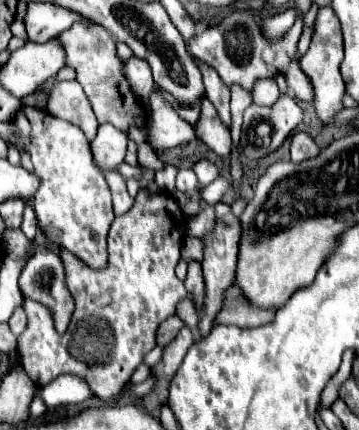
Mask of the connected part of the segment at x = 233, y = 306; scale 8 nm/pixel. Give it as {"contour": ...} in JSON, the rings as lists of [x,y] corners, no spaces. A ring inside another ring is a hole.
{"contour":[[[230,286],[226,290],[226,300],[222,312],[216,316],[216,324],[234,324],[238,328],[256,328],[274,318],[272,310],[254,310],[240,298],[240,290]]]}

